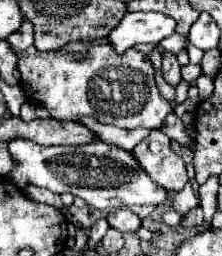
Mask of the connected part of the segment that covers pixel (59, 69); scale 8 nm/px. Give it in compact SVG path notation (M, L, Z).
M91 44L85 56L77 54L23 54L19 56L19 72L21 72L21 88L27 100L43 104L51 118L55 120L79 120L83 116L91 116L103 124L111 124L117 128L161 128L167 114L175 112L179 104L187 98L189 84L183 82L175 90L175 100L167 100L161 96L155 70L151 60L137 52L127 50L125 54L117 54L109 44Z

